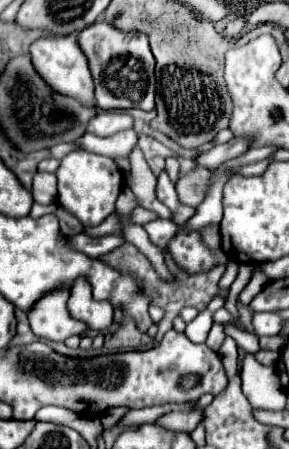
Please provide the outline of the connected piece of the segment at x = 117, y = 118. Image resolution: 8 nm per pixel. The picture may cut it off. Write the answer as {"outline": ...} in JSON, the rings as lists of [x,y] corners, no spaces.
{"outline":[[[99,111],[95,119],[89,121],[87,131],[95,135],[113,135],[123,129],[133,127],[133,117],[123,111]]]}

